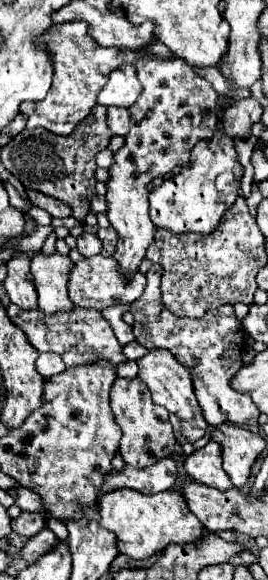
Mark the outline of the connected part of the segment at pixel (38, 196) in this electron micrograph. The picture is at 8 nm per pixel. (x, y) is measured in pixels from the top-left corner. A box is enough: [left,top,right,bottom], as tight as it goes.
[27,192,71,218]

